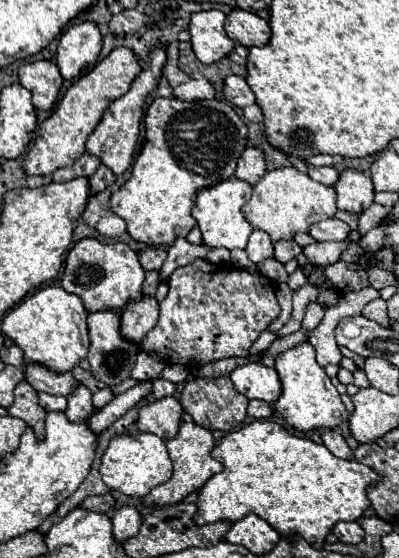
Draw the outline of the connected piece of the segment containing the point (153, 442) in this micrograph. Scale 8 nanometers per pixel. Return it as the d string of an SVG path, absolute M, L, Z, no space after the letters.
M124 429L122 433L110 439L108 449L102 455L100 475L102 475L102 481L114 491L120 491L130 497L148 495L156 485L164 483L172 475L172 461L168 457L164 439L160 439L154 433Z

